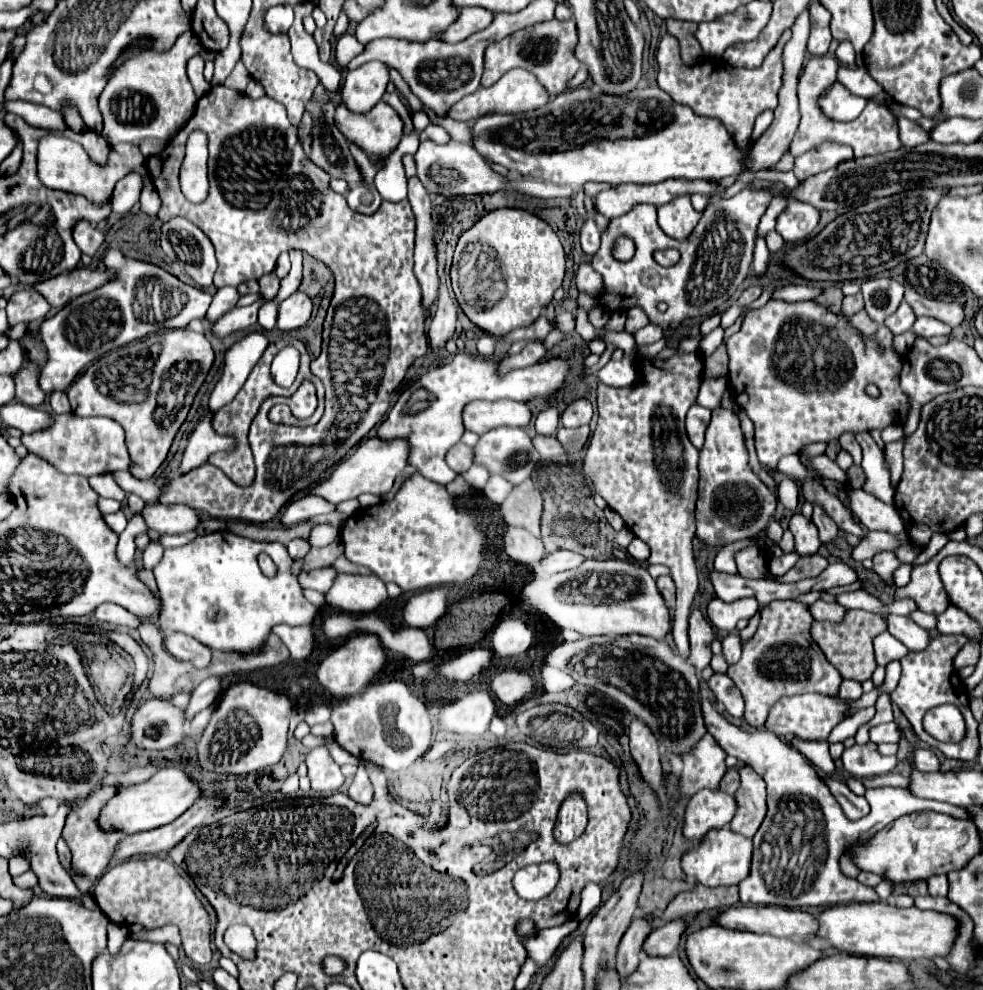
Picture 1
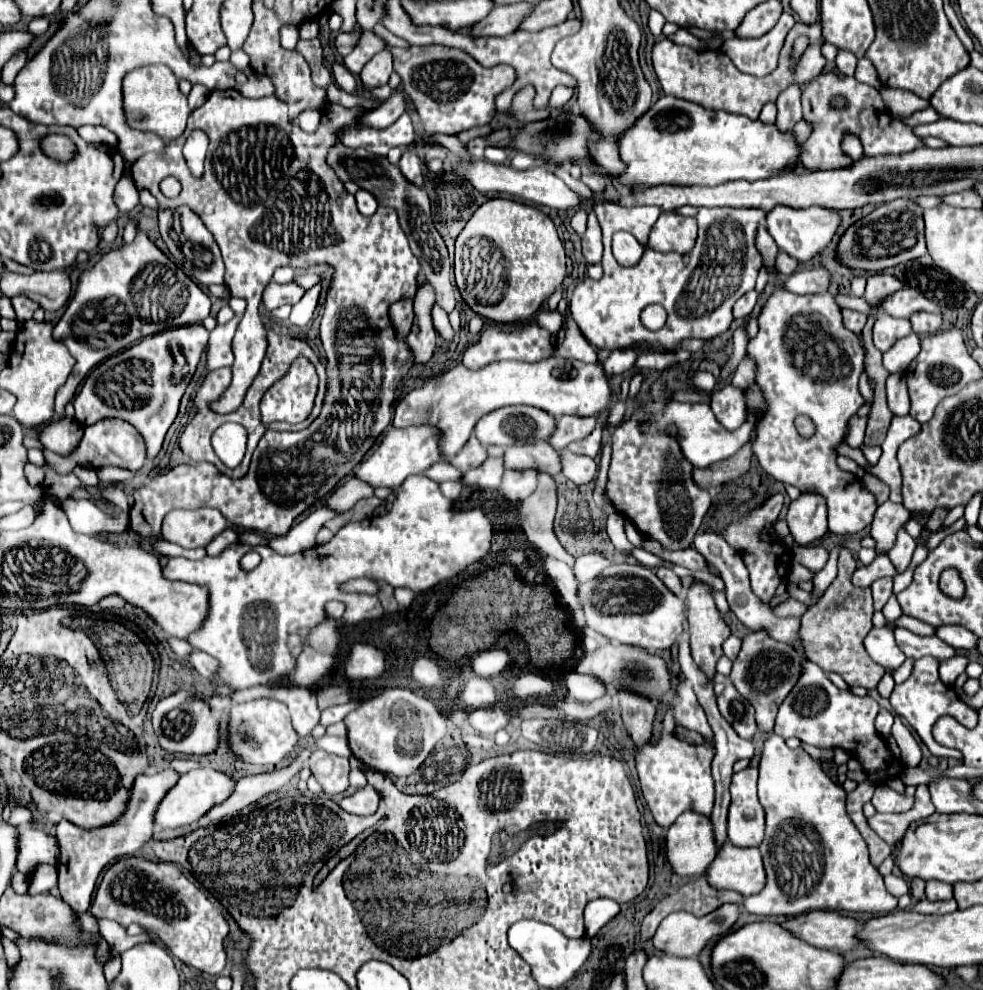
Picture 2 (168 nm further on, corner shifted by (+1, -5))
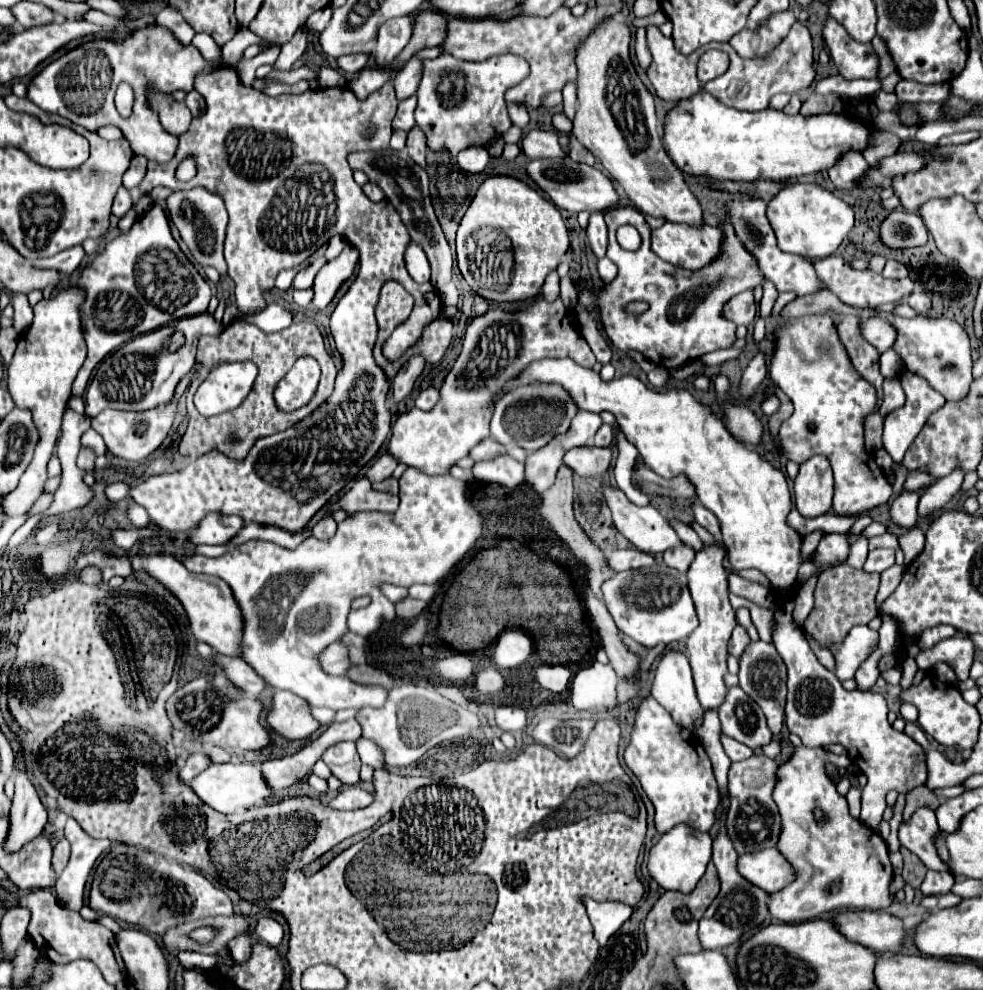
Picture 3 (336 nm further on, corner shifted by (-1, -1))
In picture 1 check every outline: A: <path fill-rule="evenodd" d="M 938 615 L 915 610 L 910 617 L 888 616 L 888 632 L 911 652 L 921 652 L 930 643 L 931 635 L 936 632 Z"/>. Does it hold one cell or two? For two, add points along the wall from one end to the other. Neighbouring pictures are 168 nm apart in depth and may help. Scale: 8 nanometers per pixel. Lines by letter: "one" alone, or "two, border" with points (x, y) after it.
A: two, border (910, 616), (916, 623), (933, 632)

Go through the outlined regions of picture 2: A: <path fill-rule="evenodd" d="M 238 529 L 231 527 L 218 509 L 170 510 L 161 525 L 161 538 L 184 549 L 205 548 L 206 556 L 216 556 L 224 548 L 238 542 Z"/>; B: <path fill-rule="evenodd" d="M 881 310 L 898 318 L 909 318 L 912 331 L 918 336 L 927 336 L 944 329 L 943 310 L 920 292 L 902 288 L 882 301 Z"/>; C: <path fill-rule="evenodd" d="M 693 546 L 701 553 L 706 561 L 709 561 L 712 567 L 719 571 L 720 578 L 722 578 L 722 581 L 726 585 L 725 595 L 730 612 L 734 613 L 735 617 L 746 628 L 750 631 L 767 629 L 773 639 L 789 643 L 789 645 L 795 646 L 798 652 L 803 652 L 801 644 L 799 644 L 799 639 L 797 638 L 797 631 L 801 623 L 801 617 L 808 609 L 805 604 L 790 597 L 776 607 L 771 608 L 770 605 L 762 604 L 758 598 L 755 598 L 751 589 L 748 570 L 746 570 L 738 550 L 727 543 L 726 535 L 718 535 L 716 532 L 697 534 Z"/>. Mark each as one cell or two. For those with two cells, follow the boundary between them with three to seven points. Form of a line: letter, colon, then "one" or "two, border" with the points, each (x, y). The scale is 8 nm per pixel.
A: two, border (231, 527), (216, 534), (205, 545), (205, 548)
B: two, border (941, 315), (935, 312), (918, 311), (908, 317)
C: two, border (772, 608), (772, 611), (781, 618), (788, 615), (800, 618)

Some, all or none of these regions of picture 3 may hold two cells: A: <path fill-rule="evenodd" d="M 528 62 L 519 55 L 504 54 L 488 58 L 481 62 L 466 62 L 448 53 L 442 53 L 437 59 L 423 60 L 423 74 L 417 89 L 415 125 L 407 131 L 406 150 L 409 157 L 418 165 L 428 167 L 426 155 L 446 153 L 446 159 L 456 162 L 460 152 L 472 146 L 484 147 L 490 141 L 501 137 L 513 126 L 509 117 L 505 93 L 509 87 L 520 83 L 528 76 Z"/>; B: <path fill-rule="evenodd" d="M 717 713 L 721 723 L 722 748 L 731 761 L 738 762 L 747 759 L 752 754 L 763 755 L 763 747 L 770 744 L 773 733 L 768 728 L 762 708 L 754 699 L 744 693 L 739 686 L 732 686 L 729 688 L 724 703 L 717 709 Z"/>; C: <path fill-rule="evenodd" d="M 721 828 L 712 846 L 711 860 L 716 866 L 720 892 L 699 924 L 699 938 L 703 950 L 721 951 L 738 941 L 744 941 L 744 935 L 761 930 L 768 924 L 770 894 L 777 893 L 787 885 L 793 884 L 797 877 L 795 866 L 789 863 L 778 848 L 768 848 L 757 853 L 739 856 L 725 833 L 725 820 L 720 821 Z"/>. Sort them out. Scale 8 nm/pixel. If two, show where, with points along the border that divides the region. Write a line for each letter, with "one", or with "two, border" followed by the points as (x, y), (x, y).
A: two, border (415, 124), (424, 133), (429, 152)
B: two, border (721, 732), (723, 731), (743, 743), (753, 753)
C: two, border (739, 856), (736, 863), (738, 871), (769, 894)

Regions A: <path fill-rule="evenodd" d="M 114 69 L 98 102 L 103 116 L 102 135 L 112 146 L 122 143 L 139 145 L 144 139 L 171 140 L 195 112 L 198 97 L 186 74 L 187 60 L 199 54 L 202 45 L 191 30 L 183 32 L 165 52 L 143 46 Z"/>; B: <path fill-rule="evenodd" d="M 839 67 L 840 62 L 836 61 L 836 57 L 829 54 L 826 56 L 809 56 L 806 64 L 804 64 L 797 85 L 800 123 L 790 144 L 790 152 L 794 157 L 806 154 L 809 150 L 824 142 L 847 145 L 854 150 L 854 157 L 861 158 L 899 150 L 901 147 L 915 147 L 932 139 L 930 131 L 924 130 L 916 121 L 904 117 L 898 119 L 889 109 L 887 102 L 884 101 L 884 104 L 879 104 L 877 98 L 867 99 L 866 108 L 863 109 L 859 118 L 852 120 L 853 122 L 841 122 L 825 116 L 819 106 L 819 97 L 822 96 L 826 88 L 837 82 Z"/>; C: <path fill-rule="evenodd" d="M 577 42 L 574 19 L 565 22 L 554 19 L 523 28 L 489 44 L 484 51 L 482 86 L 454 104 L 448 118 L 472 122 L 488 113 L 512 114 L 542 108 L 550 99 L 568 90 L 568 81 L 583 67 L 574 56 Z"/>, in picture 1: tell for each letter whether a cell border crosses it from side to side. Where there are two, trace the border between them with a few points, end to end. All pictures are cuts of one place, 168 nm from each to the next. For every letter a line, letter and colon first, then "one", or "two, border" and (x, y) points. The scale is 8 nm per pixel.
A: one
B: two, border (898, 119), (899, 139), (904, 146)
C: two, border (482, 85), (489, 86), (507, 71), (514, 67), (522, 67), (537, 78), (550, 98)

